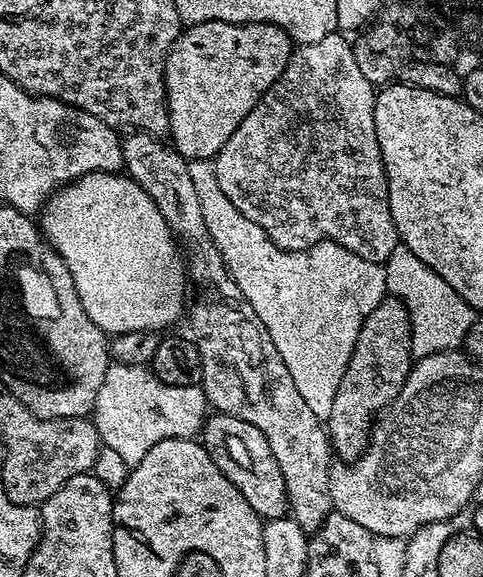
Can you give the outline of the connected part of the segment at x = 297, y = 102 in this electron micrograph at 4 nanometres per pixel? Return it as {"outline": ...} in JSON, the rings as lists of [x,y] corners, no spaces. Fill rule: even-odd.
{"outline":[[[333,31],[320,42],[299,44],[291,51],[280,78],[214,157],[215,182],[244,218],[256,222],[267,239],[286,252],[303,252],[321,240],[335,240],[352,254],[368,258],[368,262],[385,264],[400,241],[392,222],[386,171],[376,142],[376,88],[356,66],[351,41],[345,39],[345,35]]]}

